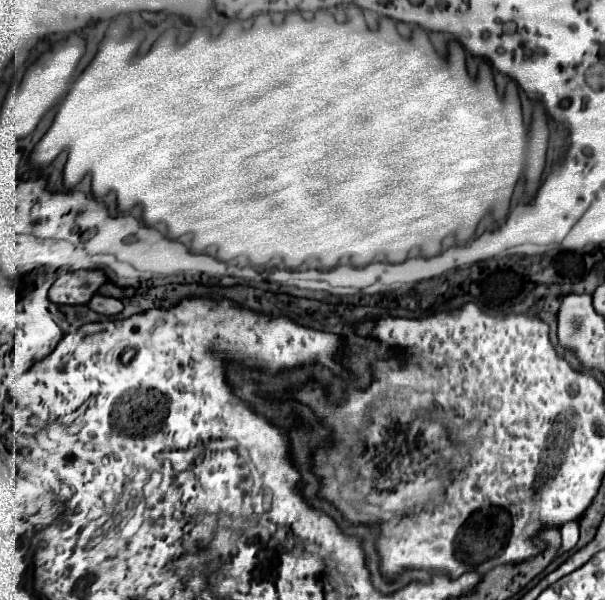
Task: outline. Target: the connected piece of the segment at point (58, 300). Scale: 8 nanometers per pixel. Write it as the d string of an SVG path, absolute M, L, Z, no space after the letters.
M102 270L66 272L56 278L48 298L54 304L86 304L104 282L106 274Z

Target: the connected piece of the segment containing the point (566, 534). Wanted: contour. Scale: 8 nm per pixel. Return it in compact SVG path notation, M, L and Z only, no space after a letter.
M568 522L566 526L561 527L560 533L562 542L559 551L563 553L574 548L576 542L578 542L578 522Z

